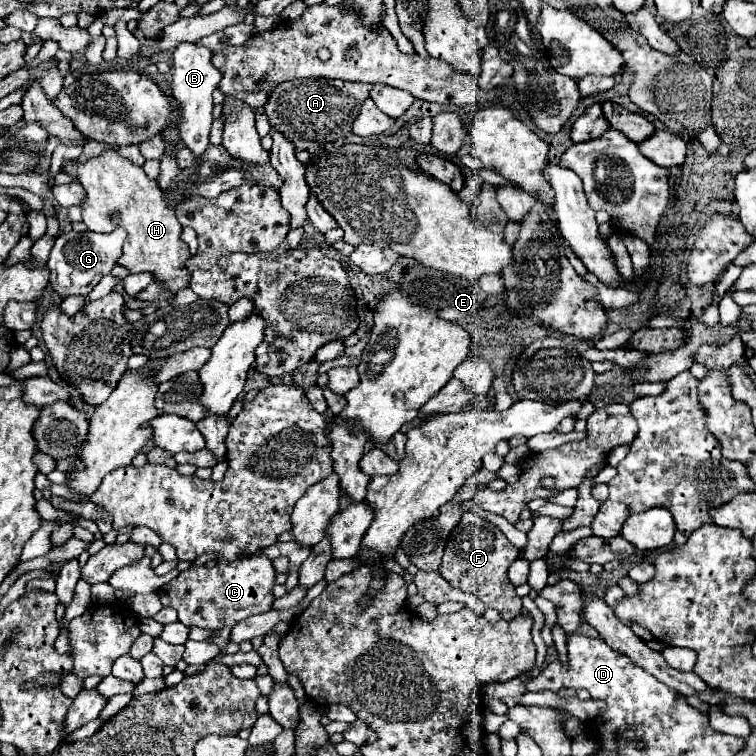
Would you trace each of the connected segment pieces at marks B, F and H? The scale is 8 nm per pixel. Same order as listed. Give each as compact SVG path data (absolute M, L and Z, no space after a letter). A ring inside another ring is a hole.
M181 44L173 50L173 80L171 80L171 96L181 110L181 118L177 122L179 140L193 152L193 156L201 156L209 144L209 130L213 122L213 90L221 80L221 72L215 70L211 64L213 52L195 46L195 44Z
M463 512L459 524L451 530L447 538L439 572L451 586L475 594L485 606L495 608L503 620L511 620L517 618L523 608L521 598L515 594L515 588L507 578L507 570L517 558L519 558L519 548L513 546L497 526L485 522L477 514Z
M105 152L99 158L87 160L83 164L73 164L71 160L63 162L65 172L75 176L87 192L83 210L83 222L93 232L111 232L115 226L127 230L127 240L123 246L123 256L117 260L119 266L127 268L129 274L151 272L155 282L161 284L167 292L177 294L189 286L191 274L187 270L187 260L191 258L187 246L181 242L181 224L173 210L163 202L163 192L155 180L149 180L141 166L131 164L119 152ZM119 212L113 220L111 216Z

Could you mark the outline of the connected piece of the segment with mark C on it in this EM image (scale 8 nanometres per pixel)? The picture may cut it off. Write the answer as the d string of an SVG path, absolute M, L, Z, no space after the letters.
M249 556L233 562L219 562L213 568L207 566L191 566L189 570L181 572L175 580L165 584L159 590L159 598L163 606L171 606L177 610L179 620L185 626L197 628L227 628L235 626L237 622L271 610L273 604L273 588L275 584L275 570L267 556Z

